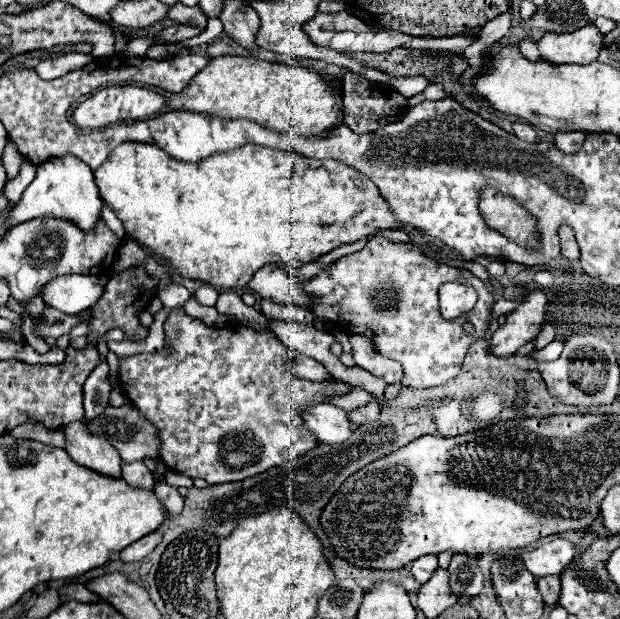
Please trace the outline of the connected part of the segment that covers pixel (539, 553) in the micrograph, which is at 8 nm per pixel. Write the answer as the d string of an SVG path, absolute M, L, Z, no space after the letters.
M555 538L549 544L543 544L535 550L523 552L523 564L525 568L535 576L559 576L559 572L569 564L569 560L575 556L575 546L563 538Z

